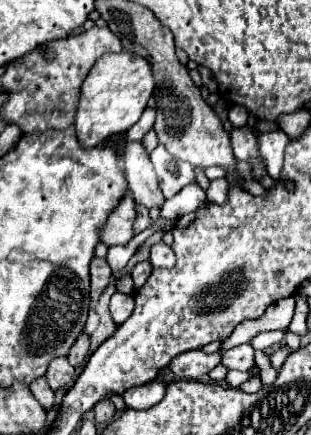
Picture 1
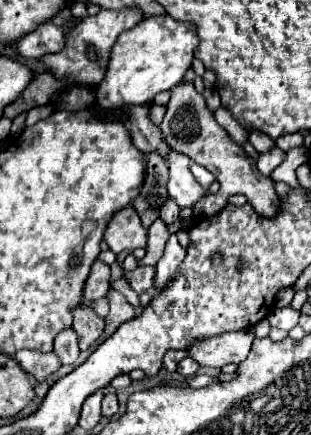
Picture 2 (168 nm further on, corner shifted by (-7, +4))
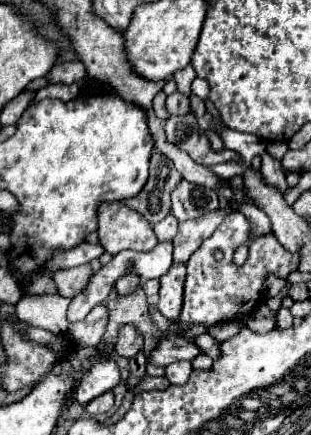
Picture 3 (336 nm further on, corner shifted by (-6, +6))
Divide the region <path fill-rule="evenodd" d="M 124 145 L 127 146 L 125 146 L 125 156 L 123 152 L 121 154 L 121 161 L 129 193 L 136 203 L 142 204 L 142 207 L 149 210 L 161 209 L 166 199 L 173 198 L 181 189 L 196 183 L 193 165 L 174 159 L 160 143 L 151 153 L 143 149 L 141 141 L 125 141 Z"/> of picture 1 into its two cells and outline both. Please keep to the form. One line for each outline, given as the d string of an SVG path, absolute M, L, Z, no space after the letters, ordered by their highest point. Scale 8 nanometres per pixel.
M125 141L125 156L121 154L122 167L128 182L129 193L142 207L161 209L166 202L155 169L149 158L150 153L143 149L141 141Z
M160 143L150 153L149 158L153 169L155 169L164 198L173 198L181 189L196 183L193 165L174 159Z

